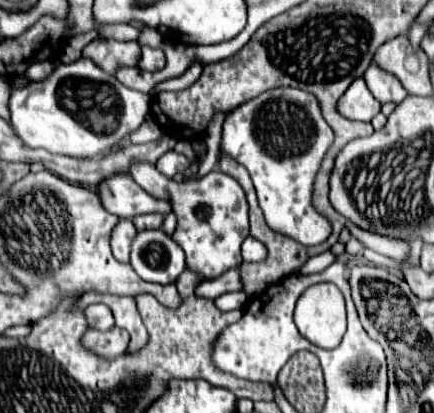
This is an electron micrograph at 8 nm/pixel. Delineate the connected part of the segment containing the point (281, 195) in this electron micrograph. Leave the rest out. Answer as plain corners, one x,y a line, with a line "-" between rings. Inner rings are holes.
298,88
268,90
268,92
248,100
248,102
244,102
236,110
228,112
224,126
222,126
222,152
230,154
234,160
238,160
250,172
252,182
254,182
256,192
258,192
260,208
266,216
268,226
274,228
276,232
282,232
282,234
298,240
304,246
320,244
332,232
328,220
312,208
314,176
316,176
320,160
322,160
324,152
330,148
332,140
334,140
332,128
320,116
318,100
312,94
298,90

